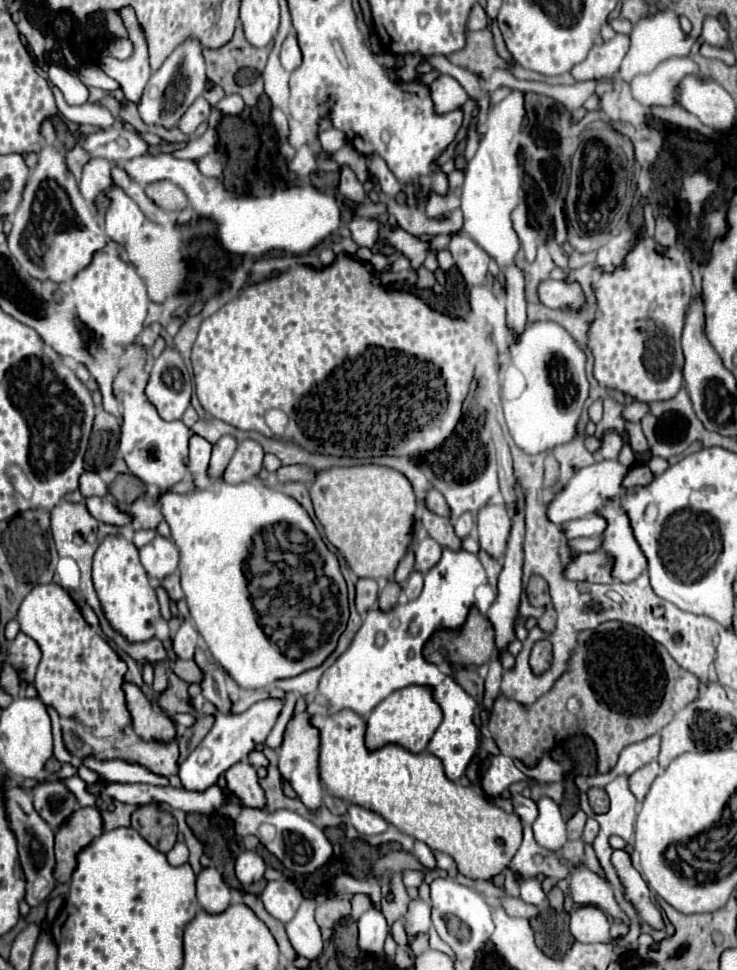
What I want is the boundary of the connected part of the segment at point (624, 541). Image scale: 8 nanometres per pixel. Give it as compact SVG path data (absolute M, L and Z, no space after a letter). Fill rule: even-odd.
M605 505L601 515L609 523L603 533L603 549L615 557L613 577L623 583L633 581L647 569L647 559L631 533L631 525L627 525L627 513L615 505Z

